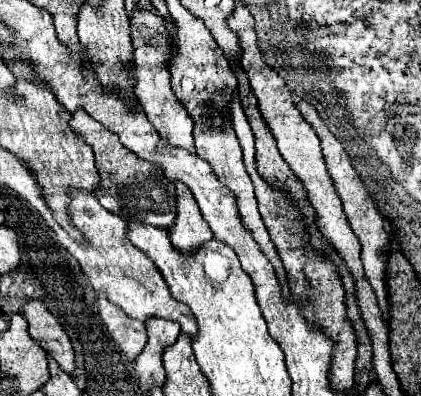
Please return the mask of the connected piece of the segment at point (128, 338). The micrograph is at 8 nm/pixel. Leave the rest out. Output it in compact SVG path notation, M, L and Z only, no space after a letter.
M98 292L98 306L100 306L102 322L106 324L112 340L120 346L120 350L128 356L128 360L134 362L134 358L142 352L148 340L144 324L126 316L122 308L110 304L102 292Z

